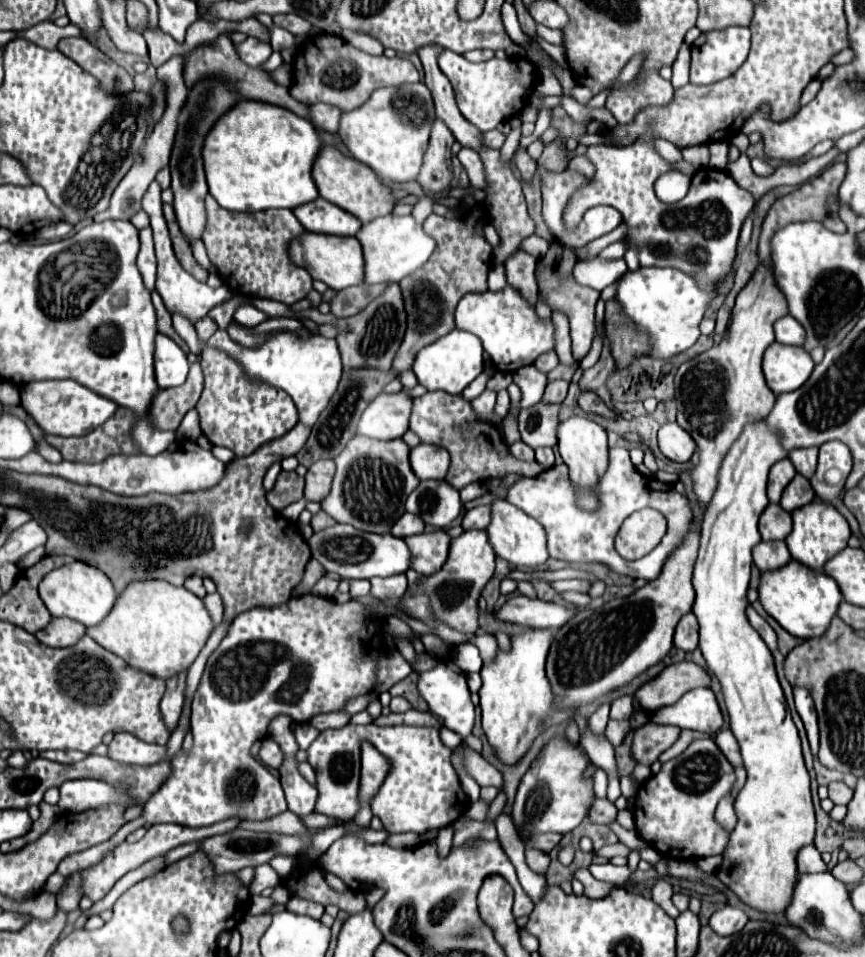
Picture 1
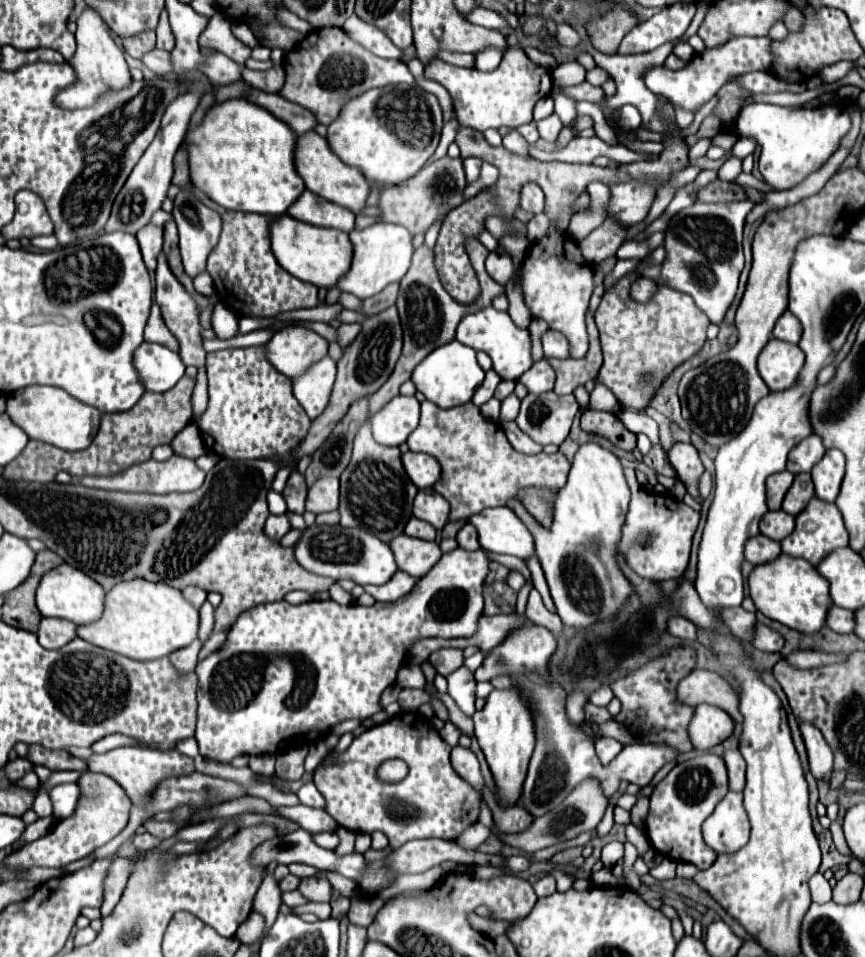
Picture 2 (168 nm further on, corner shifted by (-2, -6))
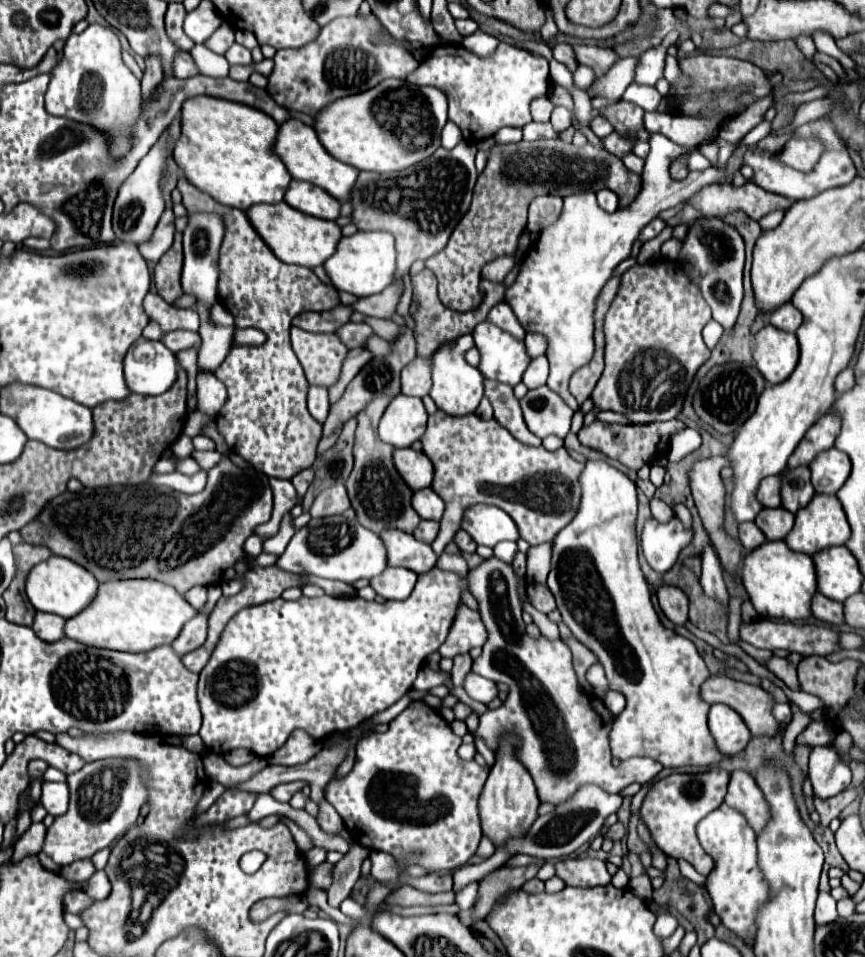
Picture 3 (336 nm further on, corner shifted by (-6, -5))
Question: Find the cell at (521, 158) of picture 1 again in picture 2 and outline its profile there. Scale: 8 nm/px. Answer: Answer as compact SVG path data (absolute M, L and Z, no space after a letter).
M537 183L523 185L521 189L521 207L531 213L543 213L543 191Z

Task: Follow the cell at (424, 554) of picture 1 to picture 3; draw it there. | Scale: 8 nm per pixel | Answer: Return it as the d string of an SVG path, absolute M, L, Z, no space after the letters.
M385 530L385 534L379 534L379 538L385 542L389 566L403 566L413 570L415 574L423 574L431 570L437 562L437 556L433 554L431 546L419 542L407 532Z

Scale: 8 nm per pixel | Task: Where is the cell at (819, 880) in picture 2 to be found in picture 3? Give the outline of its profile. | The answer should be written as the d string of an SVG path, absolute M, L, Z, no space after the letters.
M821 892L817 898L817 908L815 908L815 924L817 926L825 926L837 920L837 908L835 908L835 900L831 894Z

